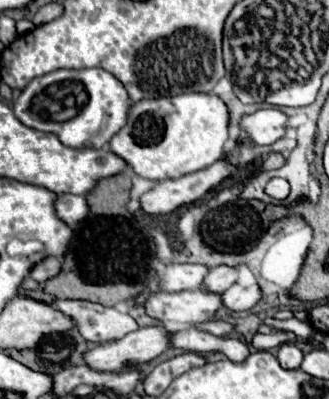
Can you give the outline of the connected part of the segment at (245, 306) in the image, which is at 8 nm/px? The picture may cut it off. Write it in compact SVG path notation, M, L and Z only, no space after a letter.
M237 282L229 290L223 292L223 302L233 312L251 310L261 298L263 298L263 292L261 292L257 282L251 282L251 284L239 284Z

